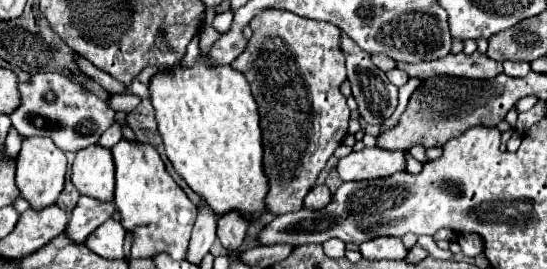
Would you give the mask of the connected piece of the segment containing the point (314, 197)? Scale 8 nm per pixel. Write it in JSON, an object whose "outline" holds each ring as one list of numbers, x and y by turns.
{"outline":[[318,185,318,187,314,187,314,189,306,195,306,199,304,199,304,207,310,209,310,211,324,209,324,205,330,203,330,197,332,197,330,189,328,189,326,185]]}

